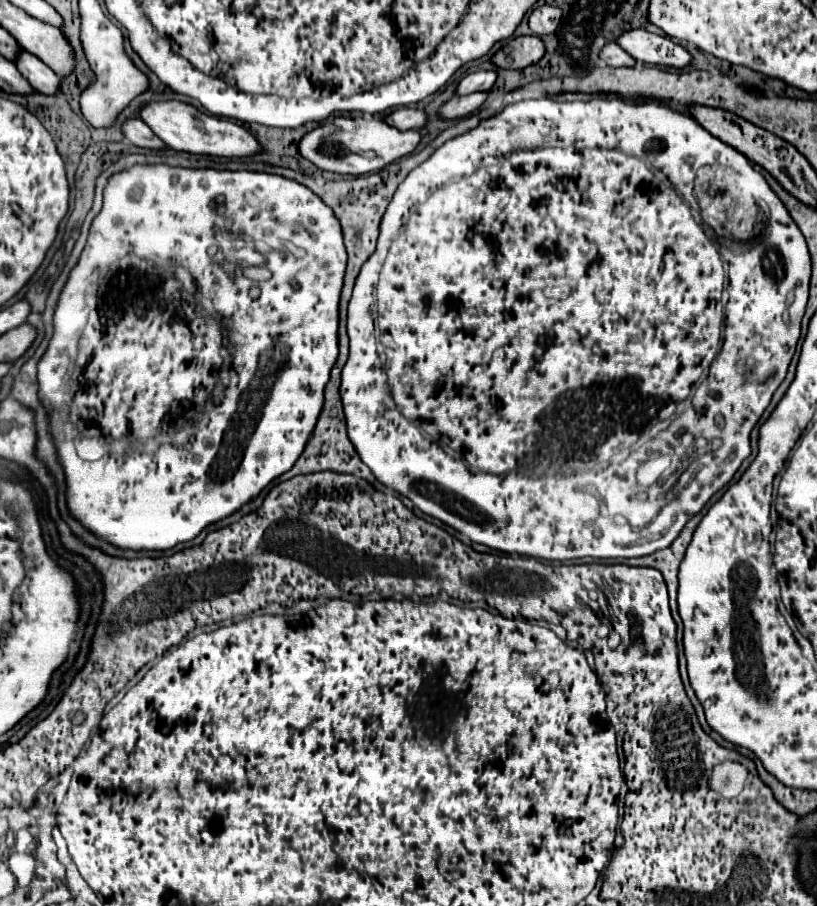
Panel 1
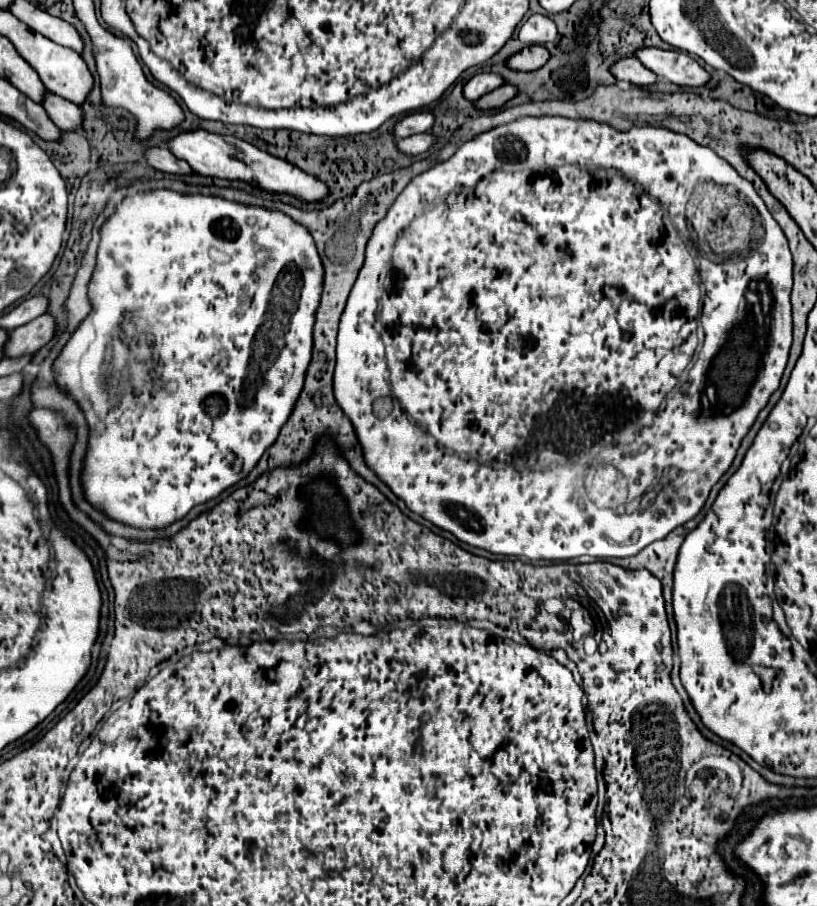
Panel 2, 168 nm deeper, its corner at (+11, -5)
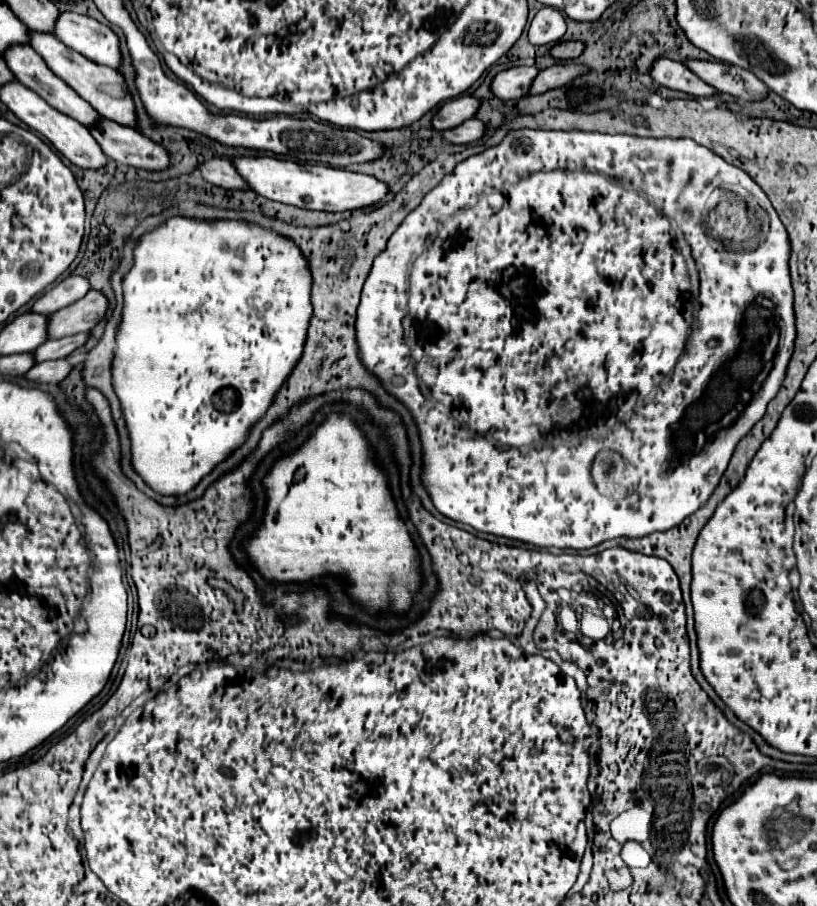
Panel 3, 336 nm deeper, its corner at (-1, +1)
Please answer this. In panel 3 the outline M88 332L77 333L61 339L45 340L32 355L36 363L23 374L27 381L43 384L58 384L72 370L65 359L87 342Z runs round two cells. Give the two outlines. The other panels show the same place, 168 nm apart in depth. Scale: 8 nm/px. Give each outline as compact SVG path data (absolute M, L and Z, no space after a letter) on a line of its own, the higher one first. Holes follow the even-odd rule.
M88 332L77 333L61 339L45 340L45 343L39 345L32 355L36 362L64 359L81 348L87 342Z
M64 359L36 362L33 368L23 374L27 381L43 384L58 384L72 370L72 365Z

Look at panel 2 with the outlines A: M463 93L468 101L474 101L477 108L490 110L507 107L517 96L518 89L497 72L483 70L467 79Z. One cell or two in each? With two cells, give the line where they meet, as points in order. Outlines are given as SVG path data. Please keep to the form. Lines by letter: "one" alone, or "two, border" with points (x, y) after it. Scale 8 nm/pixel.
A: two, border (506, 82), (490, 91), (474, 101)

